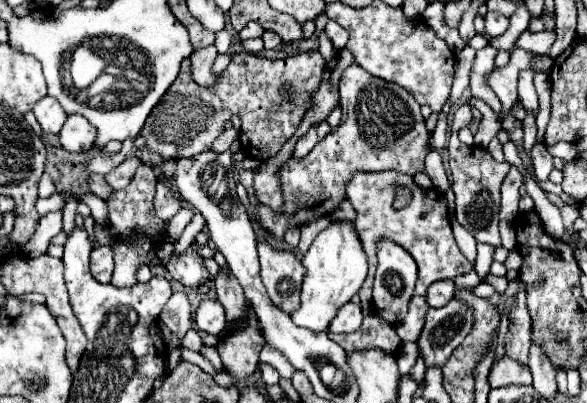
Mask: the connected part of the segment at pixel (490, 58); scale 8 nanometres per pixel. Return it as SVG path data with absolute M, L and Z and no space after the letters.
M486 46L476 52L474 66L470 70L470 90L472 90L472 96L490 104L494 112L502 112L502 104L488 84L488 76L494 70L494 56L496 56L496 50L492 46Z

